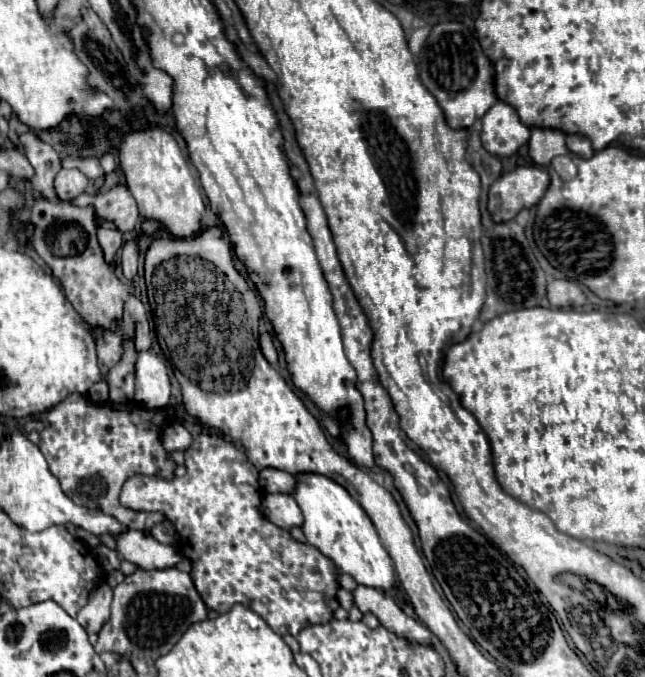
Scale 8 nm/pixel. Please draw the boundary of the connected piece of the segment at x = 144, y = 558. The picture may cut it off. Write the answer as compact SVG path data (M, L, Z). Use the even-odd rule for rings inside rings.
M123 530L115 536L117 552L121 558L137 564L139 568L167 568L175 566L181 556L173 546L159 544L149 532L141 530Z

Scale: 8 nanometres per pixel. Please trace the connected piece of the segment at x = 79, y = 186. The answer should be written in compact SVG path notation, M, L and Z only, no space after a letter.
M73 168L73 170L59 170L59 174L55 176L55 192L61 200L71 200L75 196L79 196L81 192L85 192L87 188L87 176Z

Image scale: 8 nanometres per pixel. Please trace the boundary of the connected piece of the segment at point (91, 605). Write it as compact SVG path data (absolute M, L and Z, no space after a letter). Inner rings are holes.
M99 584L89 602L77 612L77 622L87 630L87 634L97 634L109 618L109 604L111 604L111 588L109 584Z

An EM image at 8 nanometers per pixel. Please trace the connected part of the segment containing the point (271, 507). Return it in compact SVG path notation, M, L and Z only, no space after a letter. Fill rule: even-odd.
M265 494L263 496L265 516L279 528L293 528L303 524L303 514L291 494Z

